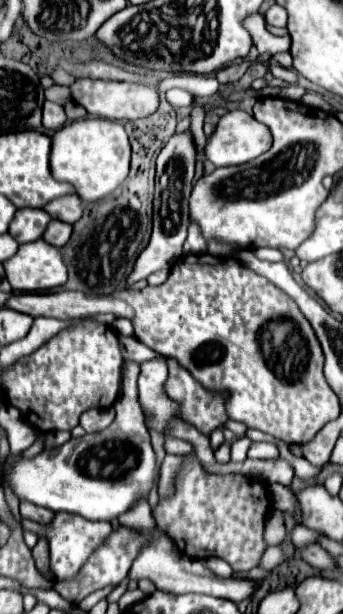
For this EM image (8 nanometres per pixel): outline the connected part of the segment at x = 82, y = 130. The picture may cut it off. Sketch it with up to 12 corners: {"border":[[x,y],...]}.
{"border":[[82,118],[52,136],[50,172],[84,202],[128,176],[120,122]]}

